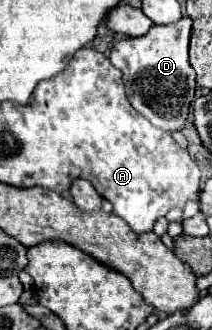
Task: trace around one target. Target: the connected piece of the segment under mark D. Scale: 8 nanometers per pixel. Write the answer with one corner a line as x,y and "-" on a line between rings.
182,17
172,25
154,25
142,37
116,41
110,51
110,61
124,75
126,95
132,107
158,129
168,133
182,131
188,125
188,115
194,99
196,73
188,63
188,37
192,19

